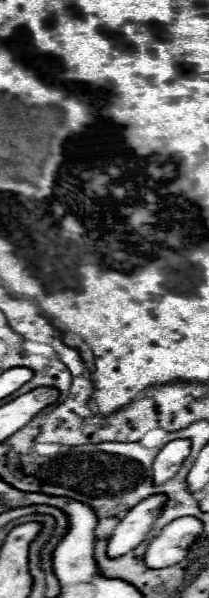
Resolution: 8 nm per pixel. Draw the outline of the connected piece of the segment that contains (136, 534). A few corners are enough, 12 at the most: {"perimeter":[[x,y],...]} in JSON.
{"perimeter":[[163,493],[129,509],[115,527],[107,555],[135,549],[163,511]]}

